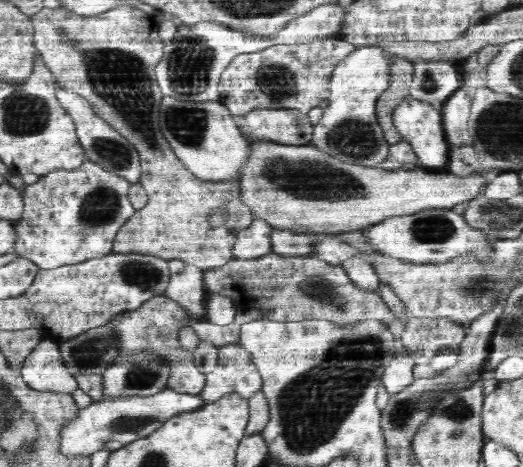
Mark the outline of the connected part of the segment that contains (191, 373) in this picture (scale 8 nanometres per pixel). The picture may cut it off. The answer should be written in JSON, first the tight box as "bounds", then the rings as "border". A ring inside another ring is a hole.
{"bounds":[105,295,206,395],"border":[[[161,295],[149,299],[149,302],[143,303],[137,310],[117,315],[105,325],[112,325],[116,331],[117,350],[120,352],[118,356],[135,353],[161,355],[170,368],[167,387],[191,395],[200,394],[205,387],[206,375],[200,373],[194,365],[192,351],[184,350],[179,342],[179,331],[189,325],[189,314],[171,302],[169,297]]]}

